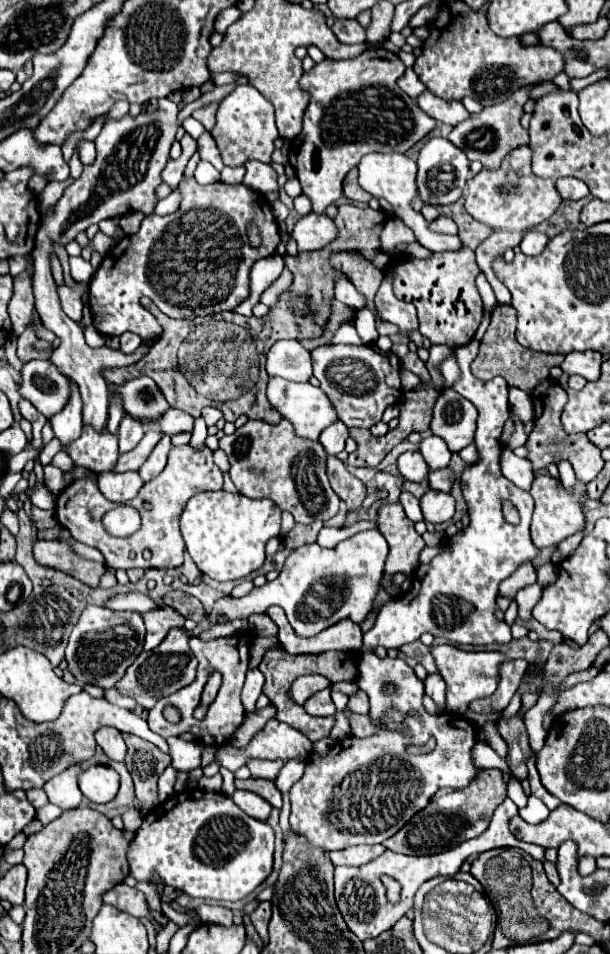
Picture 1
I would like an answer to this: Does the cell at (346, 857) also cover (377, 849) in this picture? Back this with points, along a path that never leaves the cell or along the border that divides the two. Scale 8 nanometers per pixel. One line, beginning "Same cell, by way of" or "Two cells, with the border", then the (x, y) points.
Same cell, by way of (361, 854)

